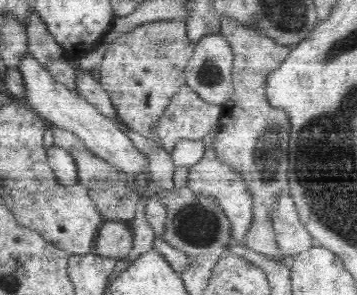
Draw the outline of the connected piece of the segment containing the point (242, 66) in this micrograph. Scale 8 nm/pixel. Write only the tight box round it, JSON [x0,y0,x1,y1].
[214,16,291,261]

